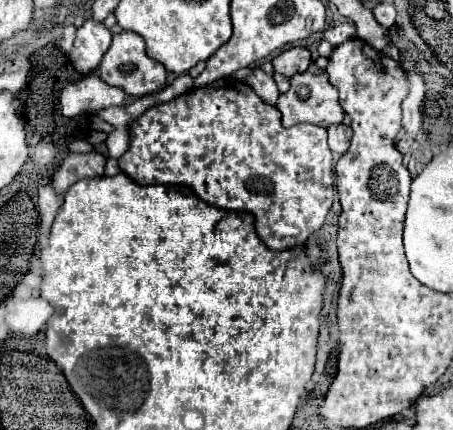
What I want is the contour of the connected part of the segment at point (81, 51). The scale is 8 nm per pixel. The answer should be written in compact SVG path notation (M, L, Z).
M92 18L86 20L76 32L74 48L70 52L70 62L82 74L96 70L102 56L110 48L110 40L112 40L112 34L104 24L94 22Z

